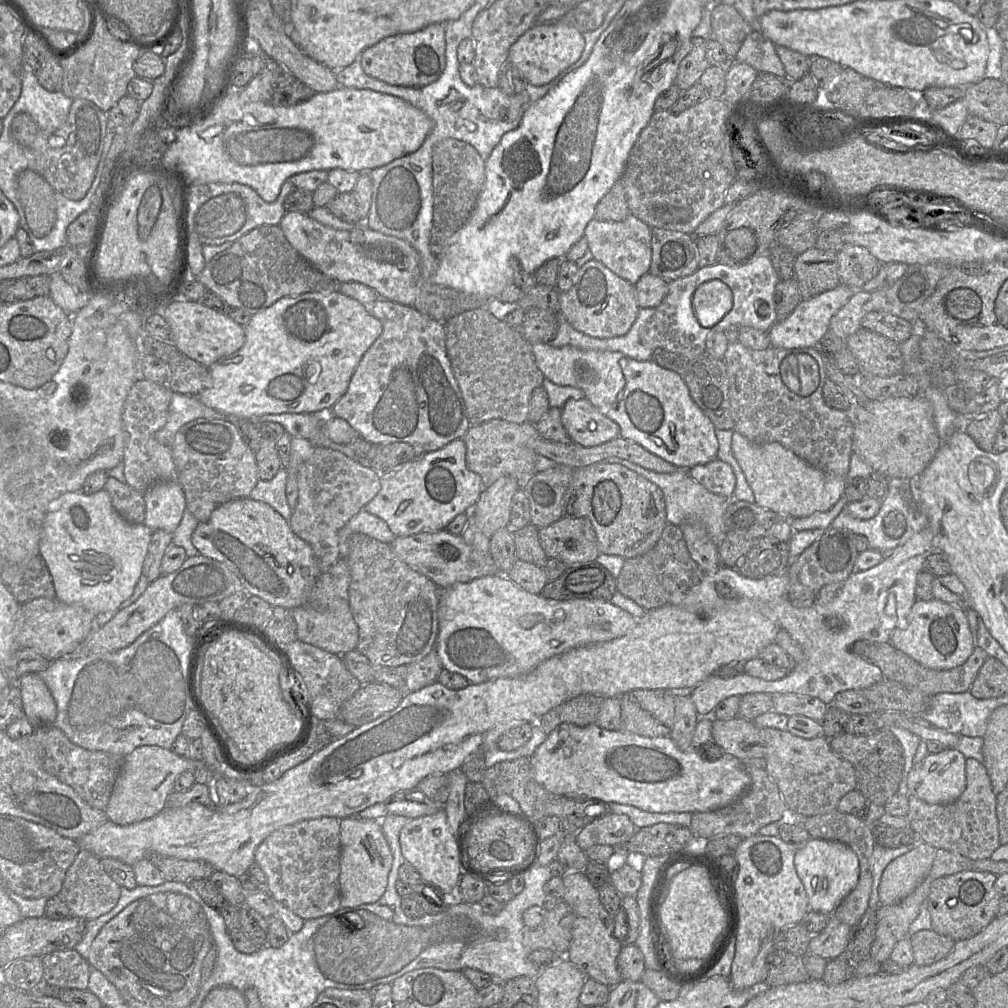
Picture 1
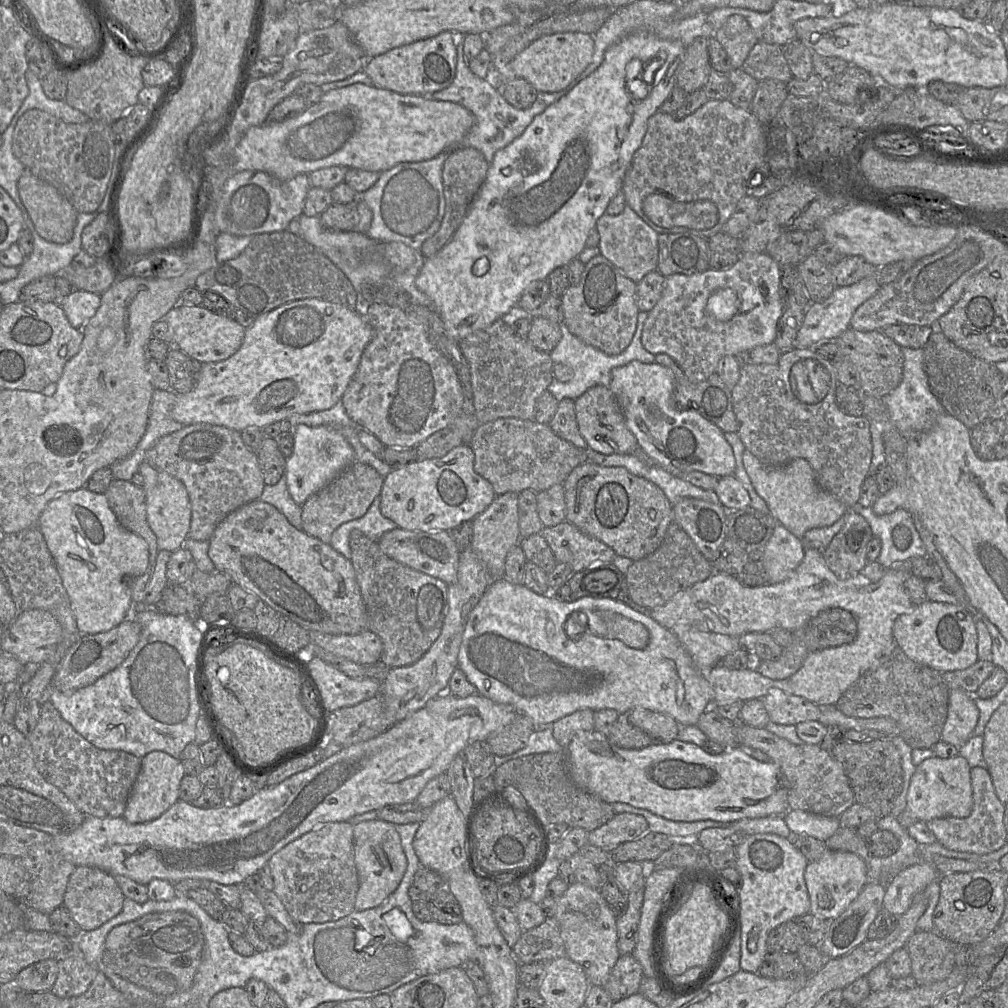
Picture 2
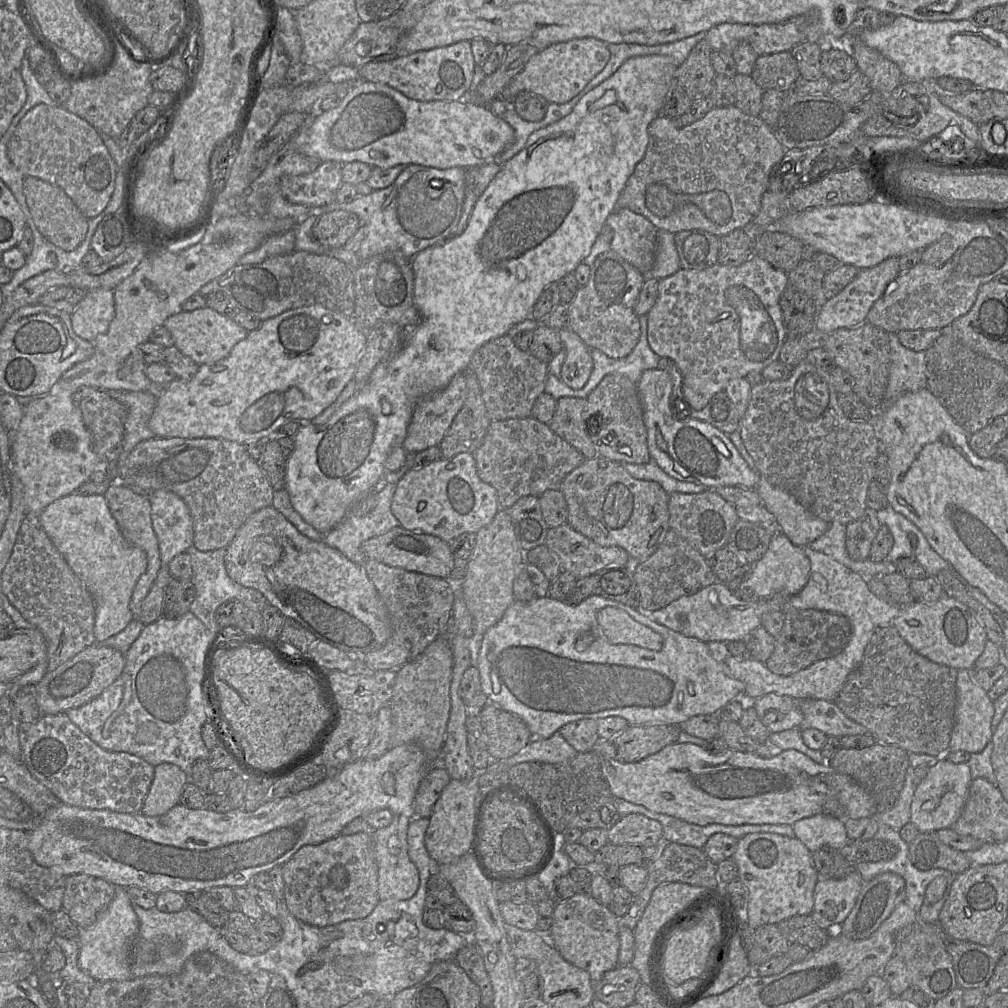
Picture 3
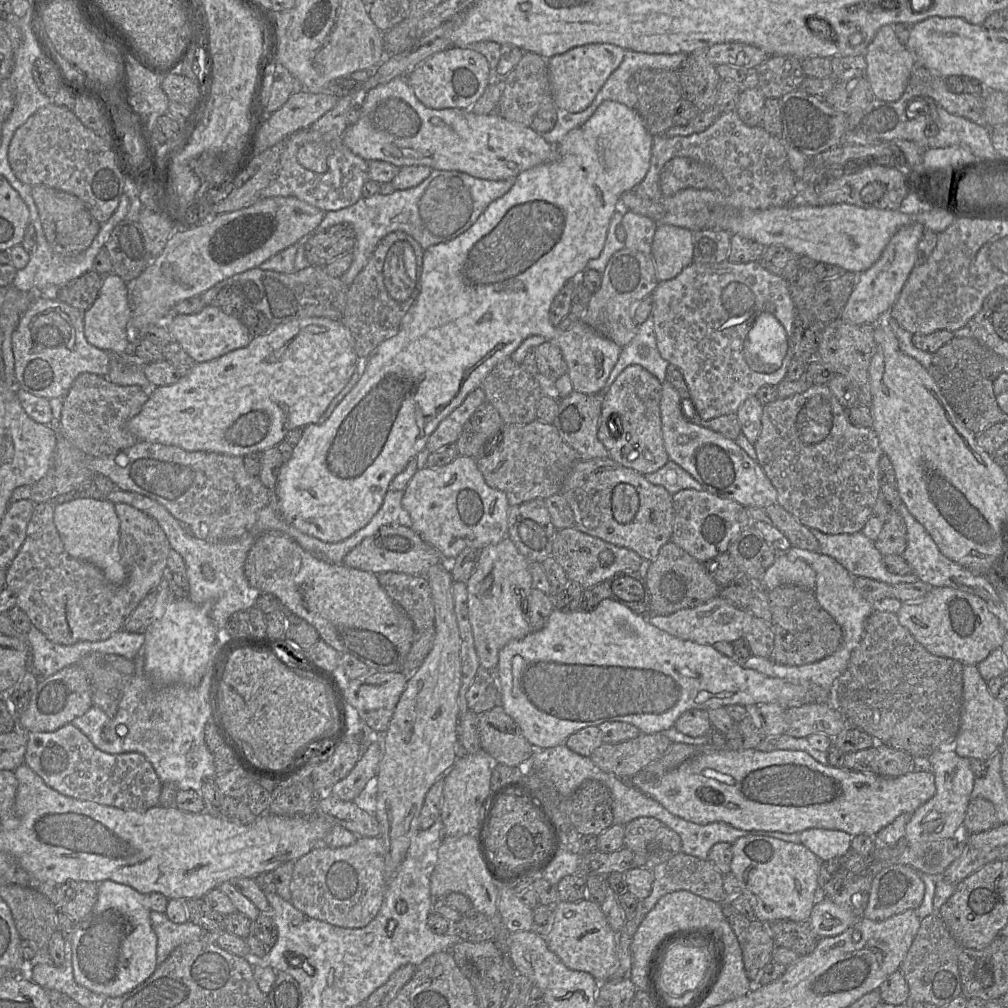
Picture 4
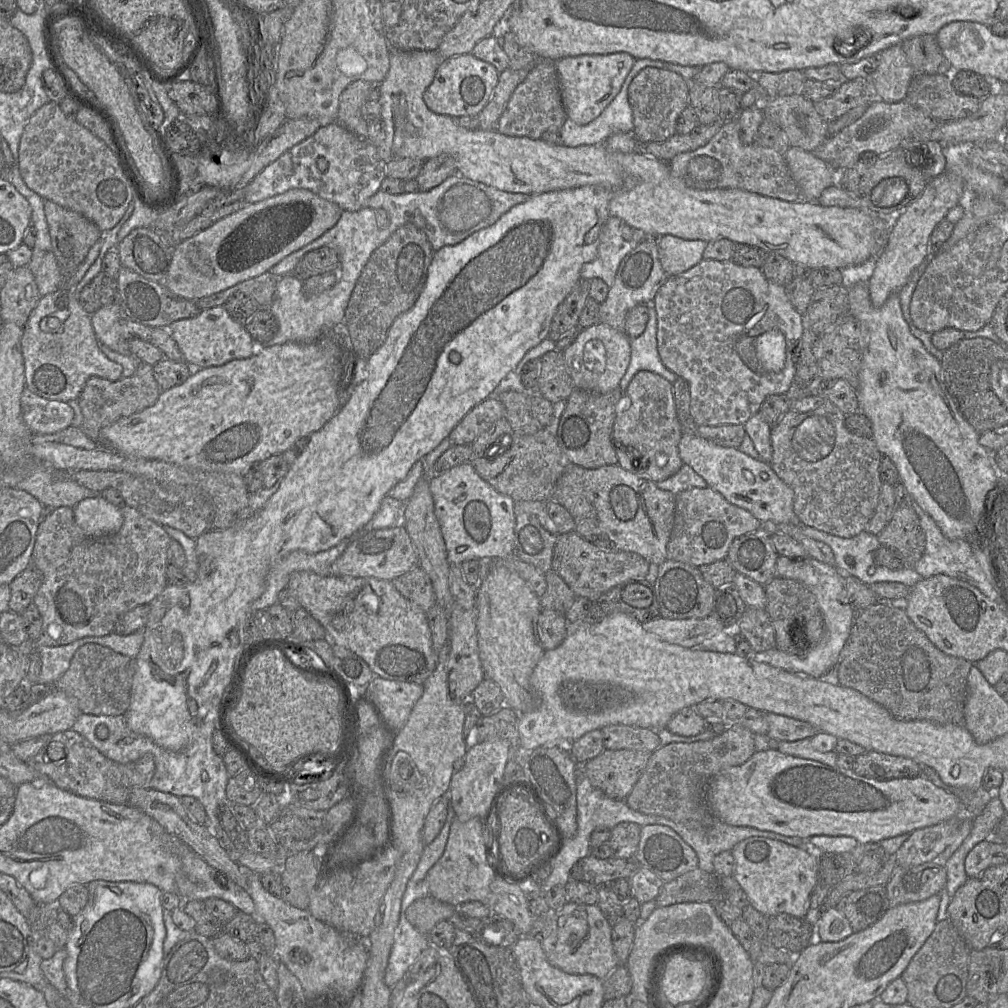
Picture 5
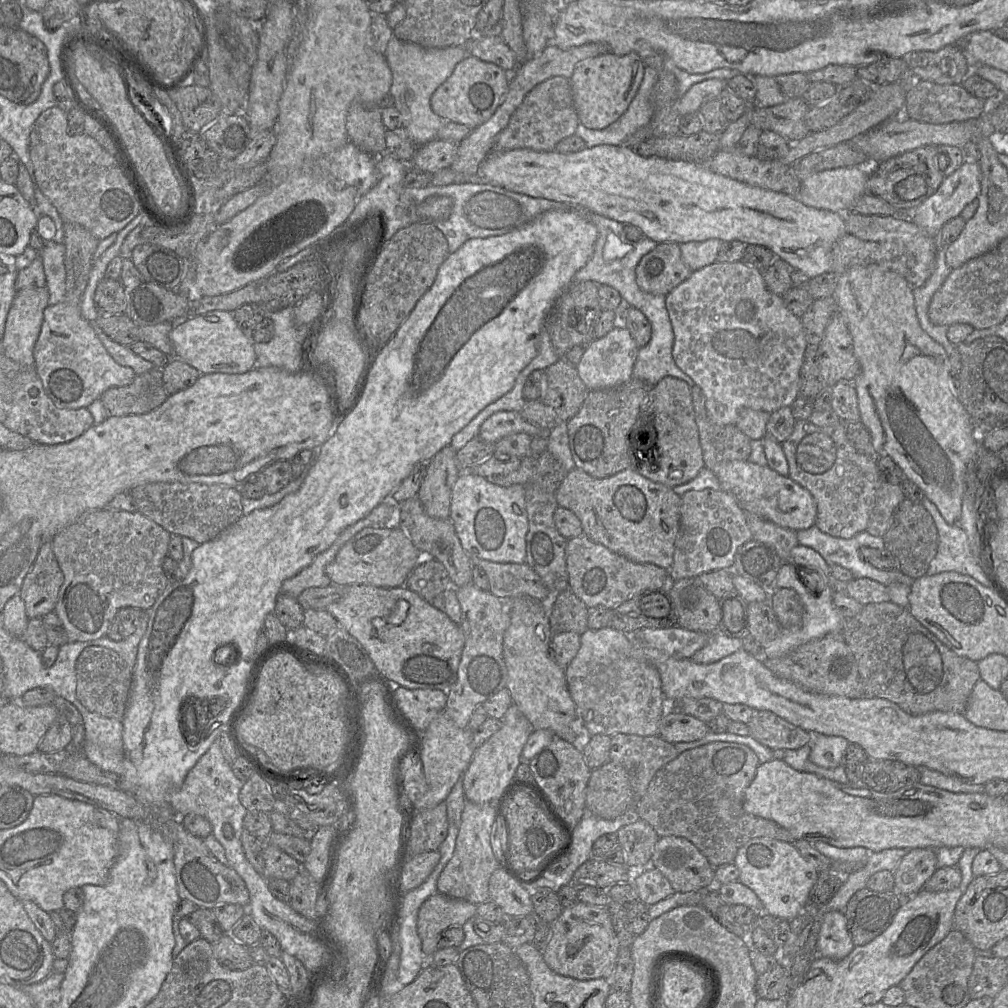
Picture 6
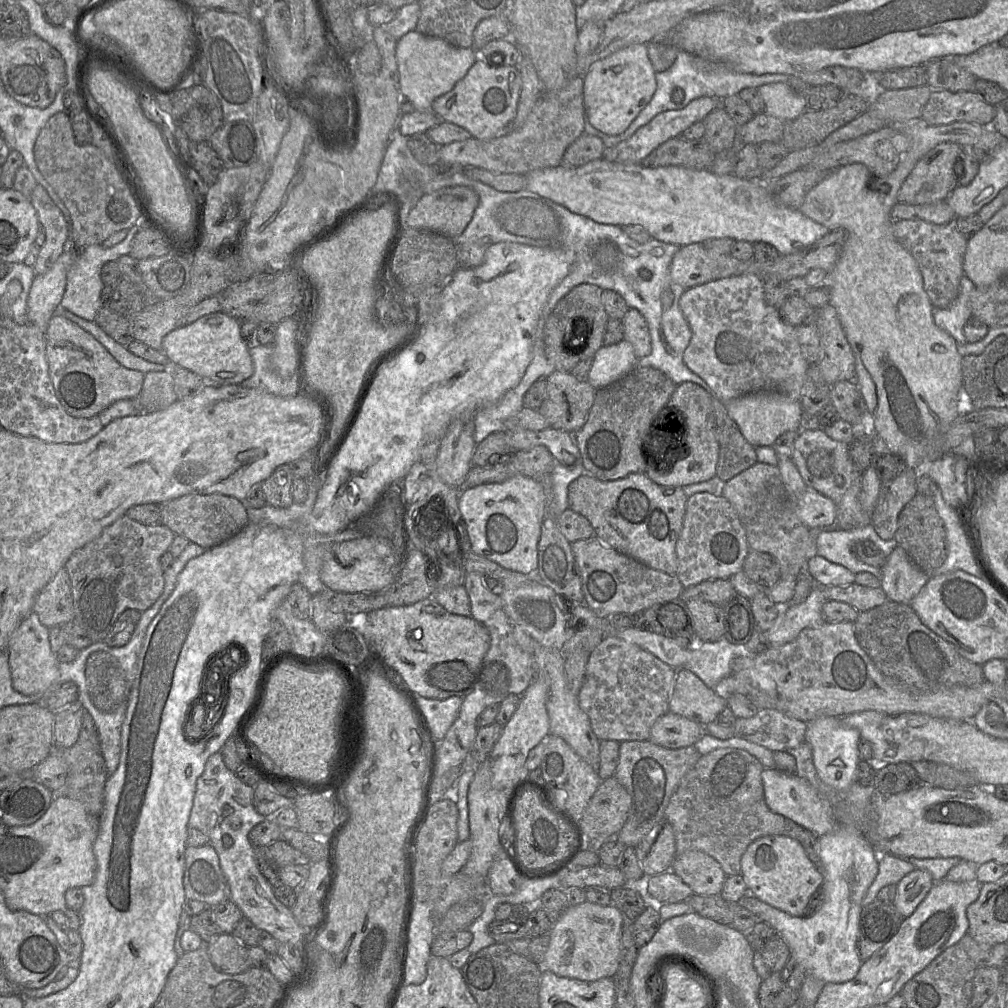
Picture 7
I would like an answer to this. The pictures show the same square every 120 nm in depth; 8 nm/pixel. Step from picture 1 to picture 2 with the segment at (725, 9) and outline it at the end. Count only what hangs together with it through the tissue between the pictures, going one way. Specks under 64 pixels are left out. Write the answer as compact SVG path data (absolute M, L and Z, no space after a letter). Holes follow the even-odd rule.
M741 15L730 16L715 31L714 38L722 45L734 69L741 68L758 39L748 21Z

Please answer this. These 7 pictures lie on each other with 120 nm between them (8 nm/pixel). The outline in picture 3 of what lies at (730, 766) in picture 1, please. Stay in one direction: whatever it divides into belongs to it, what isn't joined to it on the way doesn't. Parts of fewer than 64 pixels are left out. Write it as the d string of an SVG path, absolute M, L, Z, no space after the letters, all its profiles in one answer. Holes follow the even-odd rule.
M675 742L664 747L659 752L633 763L623 763L611 758L600 758L601 771L615 799L623 799L633 804L646 807L648 810L666 814L687 823L705 826L709 824L743 825L743 824L787 824L793 825L798 820L823 813L823 805L828 799L837 799L845 809L845 819L859 819L876 816L877 809L874 799L851 777L832 769L826 763L816 763L814 760L796 750L783 750L779 754L763 758L753 752L740 752L728 749L722 754L711 754L706 749L692 744Z

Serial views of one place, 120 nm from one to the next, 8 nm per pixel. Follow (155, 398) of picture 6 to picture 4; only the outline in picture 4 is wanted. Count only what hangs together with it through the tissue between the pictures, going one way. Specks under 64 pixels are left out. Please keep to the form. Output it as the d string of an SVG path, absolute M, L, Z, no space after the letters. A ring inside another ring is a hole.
M82 373L63 398L61 424L53 420L50 426L88 456L115 456L140 441L128 430L127 422L141 411L149 395L148 389L138 385L122 386L94 373Z

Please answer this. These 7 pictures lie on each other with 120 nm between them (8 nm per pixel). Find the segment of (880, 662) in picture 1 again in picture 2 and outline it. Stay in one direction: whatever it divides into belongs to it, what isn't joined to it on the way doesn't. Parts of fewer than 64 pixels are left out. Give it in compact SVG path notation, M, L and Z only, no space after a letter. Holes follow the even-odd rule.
M978 660L964 670L943 672L942 677L950 690L960 689L974 695L995 667L991 661Z

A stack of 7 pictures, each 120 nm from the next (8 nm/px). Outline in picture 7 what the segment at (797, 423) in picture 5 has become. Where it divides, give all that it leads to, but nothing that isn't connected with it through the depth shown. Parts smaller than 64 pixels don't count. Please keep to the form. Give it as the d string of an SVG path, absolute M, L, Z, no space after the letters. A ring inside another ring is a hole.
M821 428L800 430L795 441L791 460L800 473L807 488L830 498L836 506L836 522L840 529L865 526L870 522L870 513L864 512L860 501L862 473L849 455L849 445L831 439Z

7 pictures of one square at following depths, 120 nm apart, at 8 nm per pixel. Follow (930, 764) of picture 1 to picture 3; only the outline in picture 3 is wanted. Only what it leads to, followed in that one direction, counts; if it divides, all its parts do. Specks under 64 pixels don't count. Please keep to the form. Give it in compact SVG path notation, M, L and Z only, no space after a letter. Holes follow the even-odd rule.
M939 758L916 786L910 807L910 822L920 833L951 828L965 807L971 782L971 770L967 763L954 764L946 758Z

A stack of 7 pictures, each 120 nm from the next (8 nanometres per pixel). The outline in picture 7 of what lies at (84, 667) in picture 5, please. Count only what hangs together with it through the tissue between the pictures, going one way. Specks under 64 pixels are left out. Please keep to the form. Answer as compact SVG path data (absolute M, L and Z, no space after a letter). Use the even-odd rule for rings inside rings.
M105 651L89 655L85 665L89 697L102 712L113 712L128 700L128 682L119 661Z

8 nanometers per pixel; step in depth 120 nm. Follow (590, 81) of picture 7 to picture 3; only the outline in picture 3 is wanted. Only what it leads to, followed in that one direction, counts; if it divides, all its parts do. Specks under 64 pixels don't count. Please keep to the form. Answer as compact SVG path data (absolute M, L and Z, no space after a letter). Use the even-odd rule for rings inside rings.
M580 38L539 50L527 61L522 71L511 79L499 99L513 102L522 91L531 91L541 95L549 103L569 102L606 66L610 58L607 44L609 43L595 38Z

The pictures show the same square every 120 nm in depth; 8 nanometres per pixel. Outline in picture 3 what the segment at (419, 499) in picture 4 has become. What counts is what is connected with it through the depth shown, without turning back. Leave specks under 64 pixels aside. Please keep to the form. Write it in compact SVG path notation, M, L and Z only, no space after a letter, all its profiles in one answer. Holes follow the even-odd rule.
M459 453L448 459L434 461L422 468L409 469L396 484L390 508L401 527L415 533L434 535L450 543L463 533L476 534L493 520L500 506L495 488L479 478L474 454Z

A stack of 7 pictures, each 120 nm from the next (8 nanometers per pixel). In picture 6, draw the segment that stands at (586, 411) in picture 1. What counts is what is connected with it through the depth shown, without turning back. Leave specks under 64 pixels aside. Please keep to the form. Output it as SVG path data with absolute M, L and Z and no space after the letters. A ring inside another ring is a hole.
M664 377L650 387L640 416L629 435L631 468L667 487L685 484L705 467L692 392L683 380Z

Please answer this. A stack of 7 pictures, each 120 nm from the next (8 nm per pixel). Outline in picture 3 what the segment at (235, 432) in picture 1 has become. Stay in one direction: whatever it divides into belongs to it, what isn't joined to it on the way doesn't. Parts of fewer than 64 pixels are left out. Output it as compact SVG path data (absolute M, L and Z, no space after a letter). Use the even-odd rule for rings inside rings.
M155 437L138 443L135 448L129 453L122 466L118 467L118 481L125 485L136 485L147 492L155 490L167 490L178 495L189 508L193 520L193 545L200 551L213 551L216 549L226 548L234 539L239 528L244 524L247 518L256 511L272 505L274 489L269 483L266 475L261 469L259 463L253 460L247 453L245 445L222 439L222 438L162 438Z

